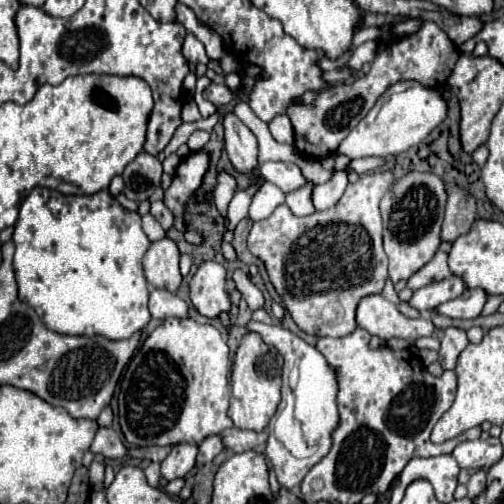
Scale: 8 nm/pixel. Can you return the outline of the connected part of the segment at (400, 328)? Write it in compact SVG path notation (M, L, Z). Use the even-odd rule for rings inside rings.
M367 295L365 299L361 299L355 319L361 329L385 341L393 337L415 341L419 337L435 333L435 327L429 319L407 319L391 301L383 299L381 295Z

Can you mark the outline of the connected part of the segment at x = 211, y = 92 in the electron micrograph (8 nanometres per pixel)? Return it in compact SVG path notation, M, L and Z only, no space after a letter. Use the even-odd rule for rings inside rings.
M211 83L211 85L205 89L203 97L205 97L207 101L211 101L215 107L219 107L219 105L227 105L227 103L231 103L233 97L235 97L235 93L229 91L225 85Z

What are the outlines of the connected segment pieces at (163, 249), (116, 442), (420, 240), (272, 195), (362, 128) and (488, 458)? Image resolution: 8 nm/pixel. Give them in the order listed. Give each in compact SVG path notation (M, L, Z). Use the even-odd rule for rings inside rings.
M165 237L151 243L143 257L143 269L147 281L153 287L175 293L183 281L179 273L179 249L175 241Z
M99 427L97 435L93 439L91 451L101 453L107 459L123 459L129 453L129 449L123 445L121 437L109 427Z
M411 171L401 177L381 199L381 215L383 215L383 247L389 257L389 277L393 283L401 279L409 279L415 271L419 271L441 243L441 223L445 213L445 185L435 173Z
M265 183L257 189L251 209L249 209L249 217L251 221L261 221L267 219L281 203L285 203L285 193L281 189L277 189L271 183Z
M399 81L377 99L373 109L341 141L337 153L347 155L349 159L399 155L409 147L419 145L447 117L447 111L447 101L441 89L429 89L417 81Z
M495 437L489 439L475 439L475 441L463 441L459 443L451 453L459 467L463 469L489 469L497 459L501 459L503 451Z

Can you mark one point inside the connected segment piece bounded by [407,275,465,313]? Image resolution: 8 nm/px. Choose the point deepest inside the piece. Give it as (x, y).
(427, 298)

